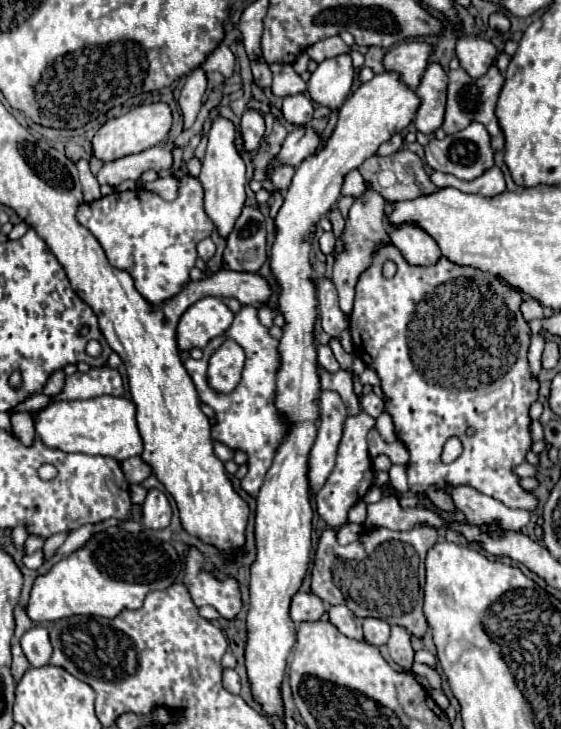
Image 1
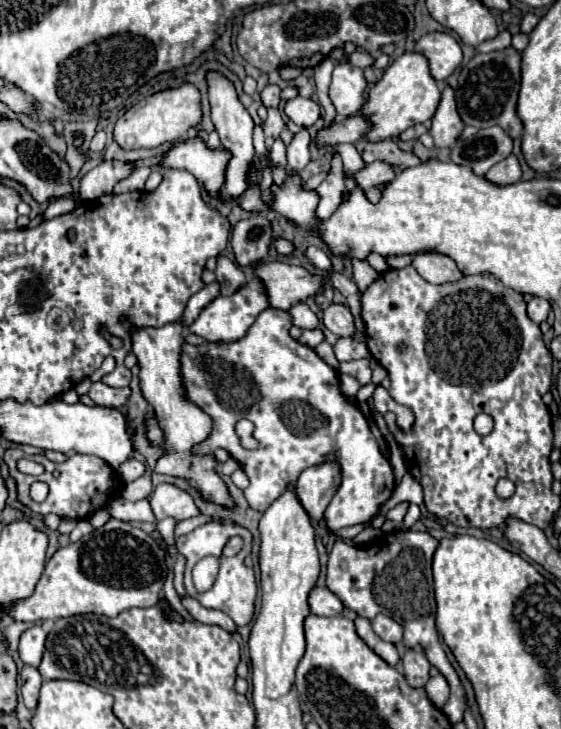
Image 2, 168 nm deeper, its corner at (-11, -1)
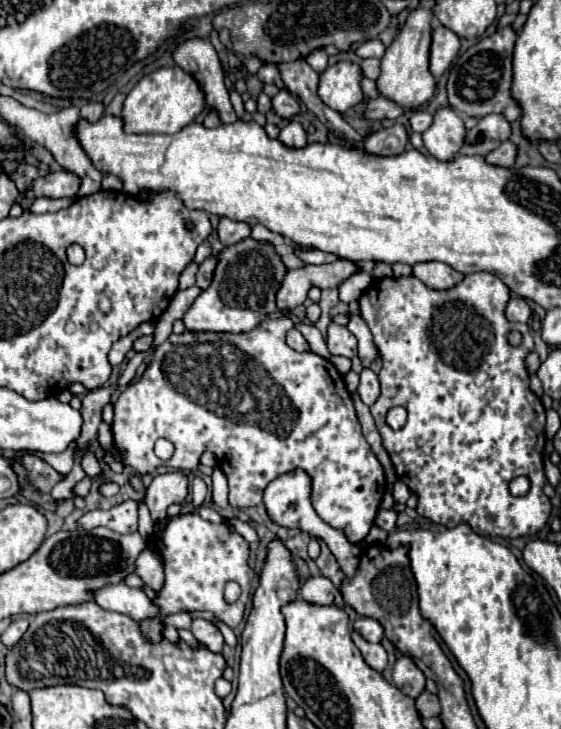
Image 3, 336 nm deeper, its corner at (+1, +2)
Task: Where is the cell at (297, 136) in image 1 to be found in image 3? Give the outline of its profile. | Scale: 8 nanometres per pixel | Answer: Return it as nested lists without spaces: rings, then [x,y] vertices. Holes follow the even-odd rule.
[[[378,97],[378,99],[370,99],[366,103],[366,111],[364,111],[364,117],[370,119],[370,121],[382,121],[382,119],[392,119],[396,121],[406,109],[398,103],[394,103],[392,99],[388,97]]]

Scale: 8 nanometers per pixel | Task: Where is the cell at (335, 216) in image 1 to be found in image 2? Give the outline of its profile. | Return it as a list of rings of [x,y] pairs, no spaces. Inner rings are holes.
[[[350,258],[350,264],[352,264],[352,272],[354,272],[354,282],[356,282],[358,290],[364,292],[378,278],[378,272],[366,260],[360,260],[360,258]]]

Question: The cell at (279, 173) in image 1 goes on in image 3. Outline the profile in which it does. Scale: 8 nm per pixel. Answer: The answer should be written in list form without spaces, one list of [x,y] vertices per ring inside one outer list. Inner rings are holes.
[[[290,121],[286,127],[282,127],[278,139],[288,147],[304,147],[306,145],[306,131],[298,121]]]

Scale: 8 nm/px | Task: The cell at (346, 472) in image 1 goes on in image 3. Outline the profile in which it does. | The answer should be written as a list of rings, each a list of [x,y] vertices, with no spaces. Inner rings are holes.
[[[280,317],[280,319],[266,319],[262,321],[254,331],[250,333],[210,333],[210,331],[184,331],[180,335],[170,335],[170,339],[166,339],[156,351],[154,351],[154,359],[152,363],[146,367],[144,375],[140,377],[138,383],[130,383],[118,397],[116,405],[114,405],[114,421],[112,421],[112,437],[114,437],[114,445],[116,449],[120,451],[122,455],[122,463],[126,467],[130,467],[136,475],[148,475],[152,473],[156,467],[172,467],[172,469],[180,469],[180,471],[192,471],[198,467],[198,459],[202,455],[202,451],[212,451],[216,455],[216,463],[218,467],[224,471],[226,479],[228,479],[228,487],[230,487],[230,505],[232,507],[252,507],[252,505],[258,505],[262,503],[262,491],[264,487],[280,477],[282,473],[288,473],[288,471],[294,471],[294,469],[302,469],[310,475],[312,479],[312,505],[314,505],[314,511],[318,513],[318,517],[342,531],[350,543],[360,543],[366,539],[372,523],[374,523],[374,517],[378,513],[378,507],[380,507],[380,501],[382,501],[382,495],[386,491],[386,479],[384,479],[384,471],[382,471],[382,465],[380,461],[376,459],[376,455],[372,453],[370,445],[366,443],[364,435],[362,435],[362,429],[360,429],[360,423],[356,419],[356,411],[354,411],[354,405],[352,405],[352,399],[350,399],[350,393],[346,389],[346,383],[344,383],[344,377],[336,371],[336,367],[332,367],[330,361],[326,361],[324,357],[316,355],[316,353],[298,353],[294,349],[290,349],[286,345],[286,333],[290,331],[290,327],[294,327],[294,323],[290,321],[290,317]],[[158,437],[166,437],[168,441],[174,443],[176,451],[172,455],[172,459],[168,461],[162,461],[154,455],[154,443]]]

